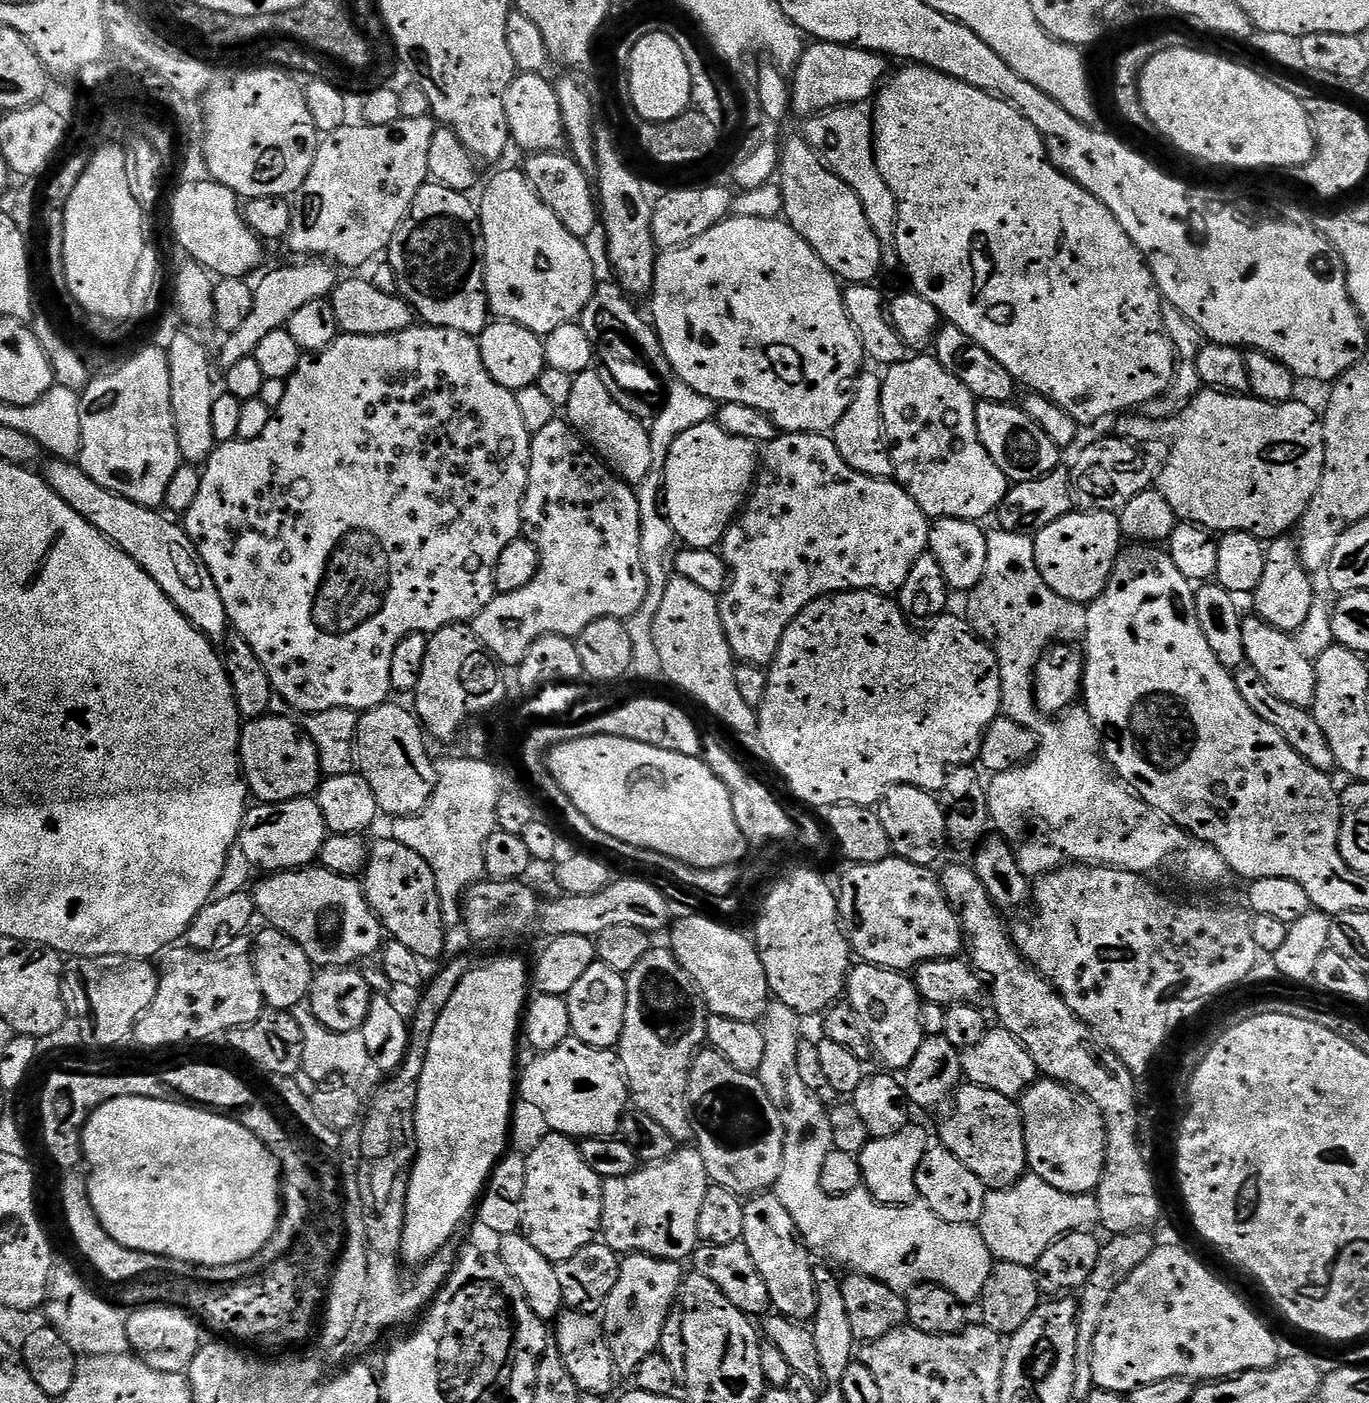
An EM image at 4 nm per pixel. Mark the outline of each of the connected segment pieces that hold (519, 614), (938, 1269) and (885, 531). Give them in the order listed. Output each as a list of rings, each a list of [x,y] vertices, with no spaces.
[[[557,418],[533,435],[520,523],[523,539],[529,540],[540,555],[538,574],[534,574],[530,586],[495,596],[470,624],[501,665],[520,665],[538,638],[575,638],[590,622],[598,622],[598,618],[627,621],[640,609],[646,598],[648,579],[642,566],[642,530],[636,488],[620,479],[592,451],[576,435],[567,419]]]
[[[773,999],[769,1003],[762,1017],[766,1051],[762,1053],[762,1066],[758,1075],[766,1094],[770,1094],[770,1102],[774,1102],[778,1118],[782,1118],[784,1127],[784,1157],[774,1189],[775,1203],[784,1206],[786,1214],[794,1218],[794,1226],[798,1226],[800,1237],[804,1239],[809,1249],[813,1253],[821,1252],[822,1255],[829,1256],[833,1260],[831,1261],[833,1265],[845,1264],[853,1273],[874,1278],[890,1286],[890,1290],[901,1294],[906,1294],[919,1284],[937,1284],[946,1291],[954,1293],[962,1301],[979,1301],[986,1286],[986,1278],[990,1278],[994,1261],[986,1246],[986,1238],[982,1238],[977,1225],[946,1222],[938,1218],[934,1210],[930,1210],[930,1206],[923,1202],[903,1206],[879,1204],[863,1186],[841,1196],[831,1196],[826,1194],[826,1190],[822,1190],[820,1185],[822,1162],[826,1162],[826,1154],[830,1154],[833,1150],[829,1109],[820,1103],[813,1092],[806,1090],[798,1074],[798,1046],[802,1039],[800,1023],[802,1023],[800,1013],[778,999]]]
[[[785,432],[778,434],[770,443],[763,445],[762,459],[758,464],[758,471],[754,481],[754,487],[742,509],[733,520],[731,526],[724,532],[722,541],[722,555],[730,569],[728,587],[720,593],[720,617],[722,618],[722,630],[726,634],[726,642],[730,642],[730,650],[733,657],[742,664],[754,664],[757,666],[771,665],[772,659],[780,645],[782,634],[794,622],[794,618],[810,602],[814,602],[820,596],[830,596],[834,592],[879,592],[881,594],[899,593],[900,587],[906,582],[906,577],[914,566],[914,562],[923,552],[928,551],[928,529],[930,518],[906,494],[902,485],[895,479],[874,478],[862,474],[851,468],[838,454],[838,446],[831,435],[818,432]]]

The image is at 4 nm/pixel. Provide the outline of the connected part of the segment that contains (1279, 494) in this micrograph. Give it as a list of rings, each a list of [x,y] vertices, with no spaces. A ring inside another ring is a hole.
[[[1205,387],[1171,419],[1149,420],[1144,414],[1121,415],[1115,421],[1115,435],[1133,442],[1164,439],[1172,443],[1172,453],[1165,464],[1163,461],[1154,484],[1170,504],[1177,521],[1199,524],[1213,534],[1250,532],[1261,542],[1271,542],[1299,525],[1310,506],[1310,498],[1314,498],[1314,490],[1318,490],[1318,482],[1322,482],[1324,422],[1317,409],[1315,412],[1310,405],[1298,401],[1293,398],[1275,404],[1251,394]]]

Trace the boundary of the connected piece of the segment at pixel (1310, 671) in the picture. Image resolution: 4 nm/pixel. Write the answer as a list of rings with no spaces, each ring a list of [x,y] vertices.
[[[1248,614],[1242,622],[1242,642],[1246,646],[1247,667],[1262,674],[1262,682],[1270,686],[1270,694],[1278,694],[1282,702],[1311,709],[1316,689],[1316,665],[1302,654],[1302,650],[1298,650],[1295,639],[1289,633],[1270,626],[1255,614]]]

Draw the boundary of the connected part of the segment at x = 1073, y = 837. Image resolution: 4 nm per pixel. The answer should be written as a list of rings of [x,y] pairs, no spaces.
[[[1028,695],[1014,701],[1006,715],[1018,722],[1018,726],[1028,728],[1038,743],[1035,756],[1027,764],[995,773],[987,781],[988,818],[991,827],[1011,844],[1018,858],[1018,866],[1029,878],[1045,876],[1047,872],[1054,872],[1069,862],[1152,874],[1167,856],[1175,852],[1183,853],[1189,847],[1190,837],[1184,829],[1171,820],[1165,820],[1113,775],[1101,755],[1102,737],[1096,731],[1096,723],[1087,714],[1064,714],[1059,718],[1049,718],[1041,713],[1035,699]]]

